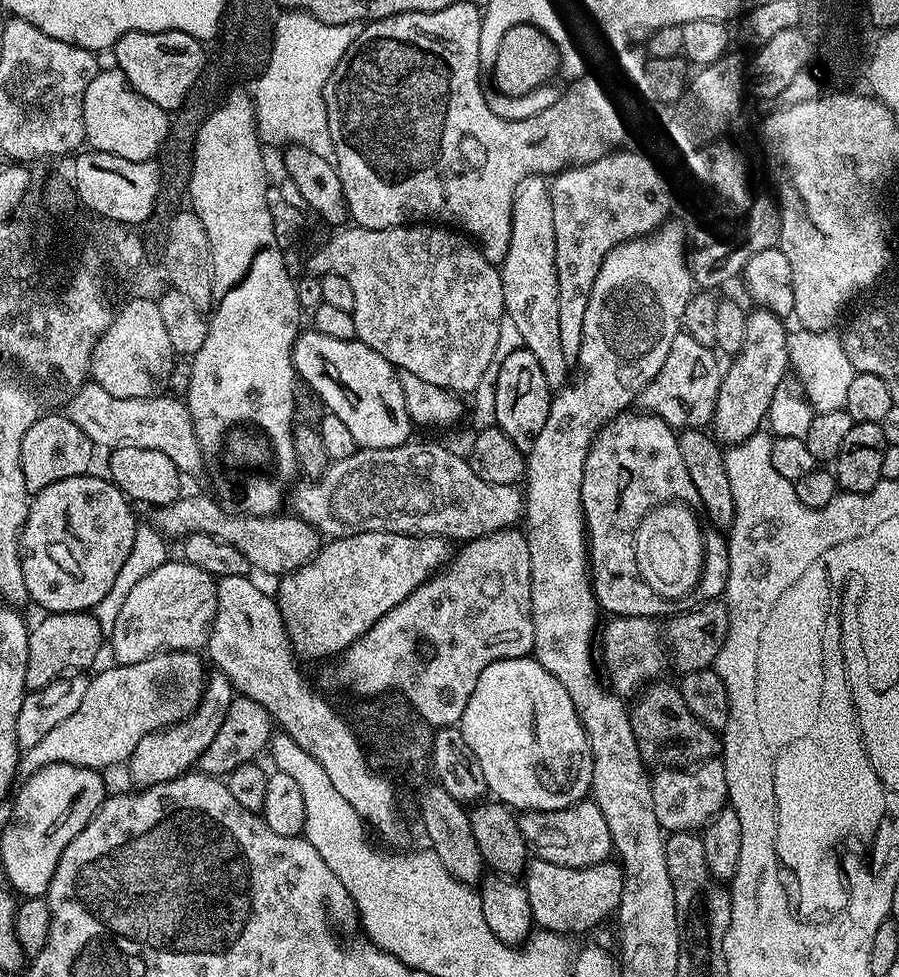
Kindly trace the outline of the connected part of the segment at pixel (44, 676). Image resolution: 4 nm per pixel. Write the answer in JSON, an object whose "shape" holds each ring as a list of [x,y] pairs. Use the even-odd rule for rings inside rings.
{"shape":[[[53,612],[31,625],[28,633],[30,654],[26,662],[25,689],[41,688],[54,682],[59,676],[88,670],[100,656],[100,647],[105,647],[106,632],[100,628],[95,615],[87,612]]]}

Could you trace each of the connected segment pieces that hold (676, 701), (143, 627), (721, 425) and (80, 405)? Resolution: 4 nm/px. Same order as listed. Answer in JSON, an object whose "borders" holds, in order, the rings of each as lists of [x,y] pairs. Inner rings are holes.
{"borders":[[[[653,682],[635,697],[630,708],[630,719],[634,732],[634,742],[638,744],[640,757],[645,765],[653,769],[691,768],[704,760],[719,757],[722,740],[717,733],[708,728],[686,706],[679,687],[675,683],[660,684]],[[653,764],[653,765],[652,765]]],[[[168,558],[164,564],[152,570],[140,582],[134,583],[126,602],[115,619],[110,631],[113,661],[116,664],[133,664],[150,658],[155,652],[175,652],[177,650],[200,650],[208,643],[208,631],[212,628],[212,616],[216,612],[214,577],[198,566],[190,566],[183,558]]],[[[759,306],[753,307],[747,317],[746,342],[742,342],[742,350],[731,357],[731,365],[729,368],[727,365],[721,375],[715,412],[710,425],[713,439],[724,446],[740,444],[761,429],[775,390],[785,381],[790,368],[790,332],[789,329],[784,329],[785,321]]],[[[85,382],[73,392],[76,393],[68,400],[66,415],[70,418],[70,422],[74,422],[74,426],[78,426],[78,430],[82,430],[82,434],[86,434],[86,438],[92,440],[97,449],[111,450],[122,446],[142,446],[146,450],[162,450],[162,454],[166,454],[166,458],[170,458],[170,462],[174,462],[174,466],[181,474],[201,471],[200,446],[198,438],[194,434],[194,426],[188,413],[187,403],[183,399],[175,400],[172,396],[164,396],[165,394],[146,398],[114,398],[114,394],[110,394],[110,390],[102,390],[102,386],[98,386],[94,382]]]]}

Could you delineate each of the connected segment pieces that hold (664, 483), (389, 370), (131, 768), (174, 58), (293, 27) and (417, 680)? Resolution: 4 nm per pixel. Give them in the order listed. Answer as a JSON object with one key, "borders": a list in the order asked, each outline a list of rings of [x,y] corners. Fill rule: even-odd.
{"borders":[[[[625,410],[608,421],[592,440],[586,454],[586,466],[582,474],[582,510],[584,511],[584,531],[588,534],[588,570],[592,582],[592,592],[597,605],[609,613],[609,617],[633,616],[656,620],[681,616],[689,611],[687,599],[665,600],[640,577],[636,565],[636,531],[651,508],[660,504],[698,501],[698,490],[690,482],[686,462],[682,462],[682,450],[678,450],[679,435],[671,426],[657,416],[640,410]]],[[[316,329],[301,331],[292,347],[297,377],[318,394],[327,411],[342,418],[361,448],[402,446],[413,439],[414,425],[406,414],[406,400],[396,377],[397,369],[360,340],[329,338]]],[[[212,674],[207,677],[204,693],[199,706],[185,720],[179,720],[169,728],[159,728],[157,732],[146,734],[138,746],[134,746],[132,756],[126,761],[128,776],[137,789],[158,786],[162,782],[170,782],[179,776],[185,776],[199,765],[202,750],[214,742],[214,734],[222,726],[222,718],[226,718],[226,710],[230,710],[230,702],[234,698],[232,683],[225,676]]],[[[177,30],[168,32],[127,32],[118,38],[116,49],[116,67],[128,79],[130,86],[150,98],[154,106],[166,109],[185,99],[191,90],[192,78],[200,67],[200,50],[187,36],[177,35]]],[[[284,10],[276,16],[280,22],[278,34],[272,40],[276,44],[275,60],[268,75],[260,83],[260,120],[256,123],[261,141],[265,145],[301,144],[321,158],[334,161],[334,142],[328,129],[324,87],[342,54],[350,50],[354,38],[358,38],[360,24],[327,24],[309,12]]],[[[519,527],[500,528],[494,534],[479,536],[477,540],[470,540],[459,545],[460,553],[453,555],[449,559],[446,567],[431,576],[424,584],[419,584],[405,600],[398,602],[394,610],[382,614],[366,634],[357,638],[350,647],[339,657],[340,665],[336,668],[336,680],[344,688],[349,688],[352,692],[357,692],[357,697],[367,698],[369,696],[379,696],[386,692],[394,692],[410,701],[414,710],[422,714],[422,718],[433,729],[450,728],[459,725],[462,714],[466,710],[466,702],[470,702],[470,694],[474,694],[474,686],[478,682],[478,674],[486,670],[499,660],[509,660],[515,656],[527,656],[532,652],[534,642],[534,622],[532,621],[532,599],[530,598],[530,546],[527,535]]]]}

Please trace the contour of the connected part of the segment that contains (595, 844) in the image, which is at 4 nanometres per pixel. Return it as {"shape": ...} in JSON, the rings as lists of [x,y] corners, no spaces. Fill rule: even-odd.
{"shape":[[[591,798],[579,800],[569,808],[557,812],[525,812],[519,817],[524,839],[538,851],[539,859],[566,866],[567,868],[589,868],[603,864],[613,855],[614,849],[606,818],[598,810],[596,801]]]}

